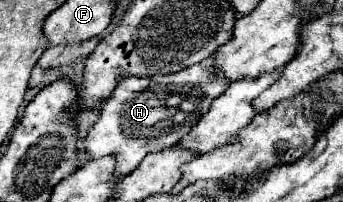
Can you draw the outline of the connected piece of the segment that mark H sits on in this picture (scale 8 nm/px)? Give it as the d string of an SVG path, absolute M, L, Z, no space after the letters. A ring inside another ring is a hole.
M211 55L205 61L179 73L159 75L155 79L151 77L121 79L111 97L103 103L99 119L85 137L83 147L91 153L93 159L103 155L115 155L119 177L129 175L147 153L175 147L191 131L191 127L199 123L203 113L207 113L209 103L217 99L231 83L225 77L219 77L213 71L213 65L215 57Z

